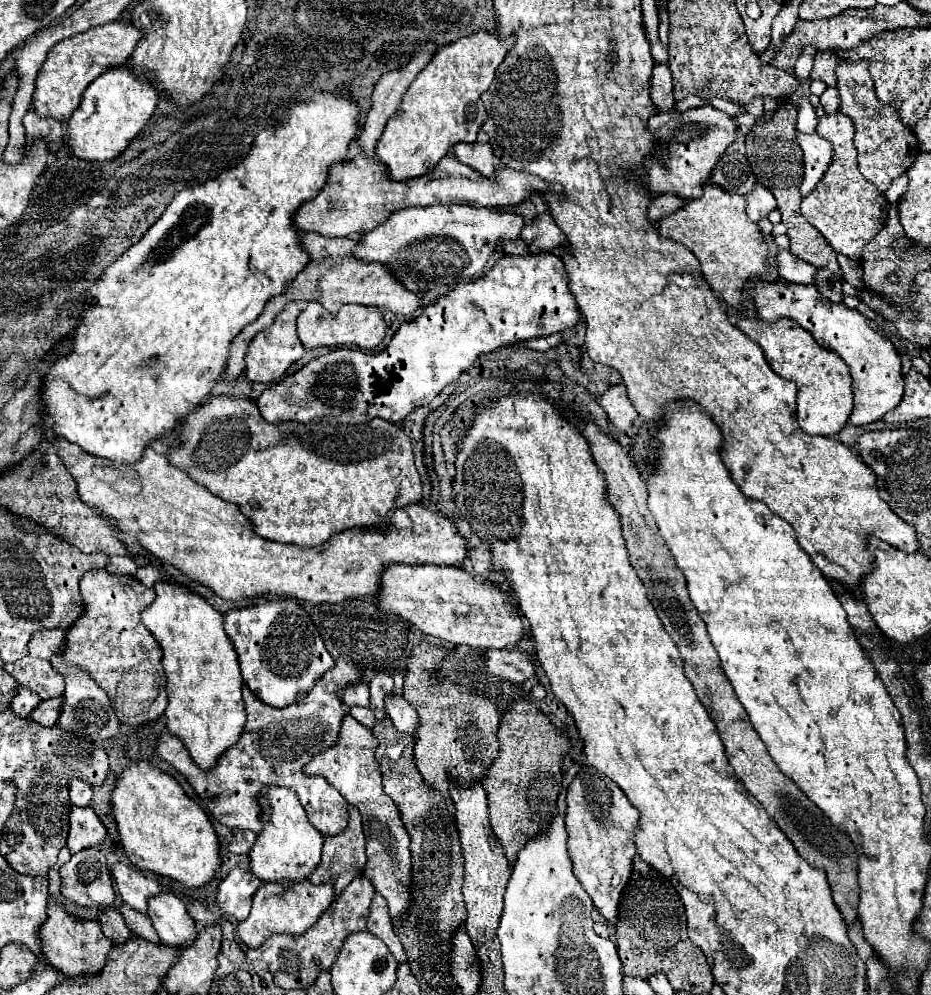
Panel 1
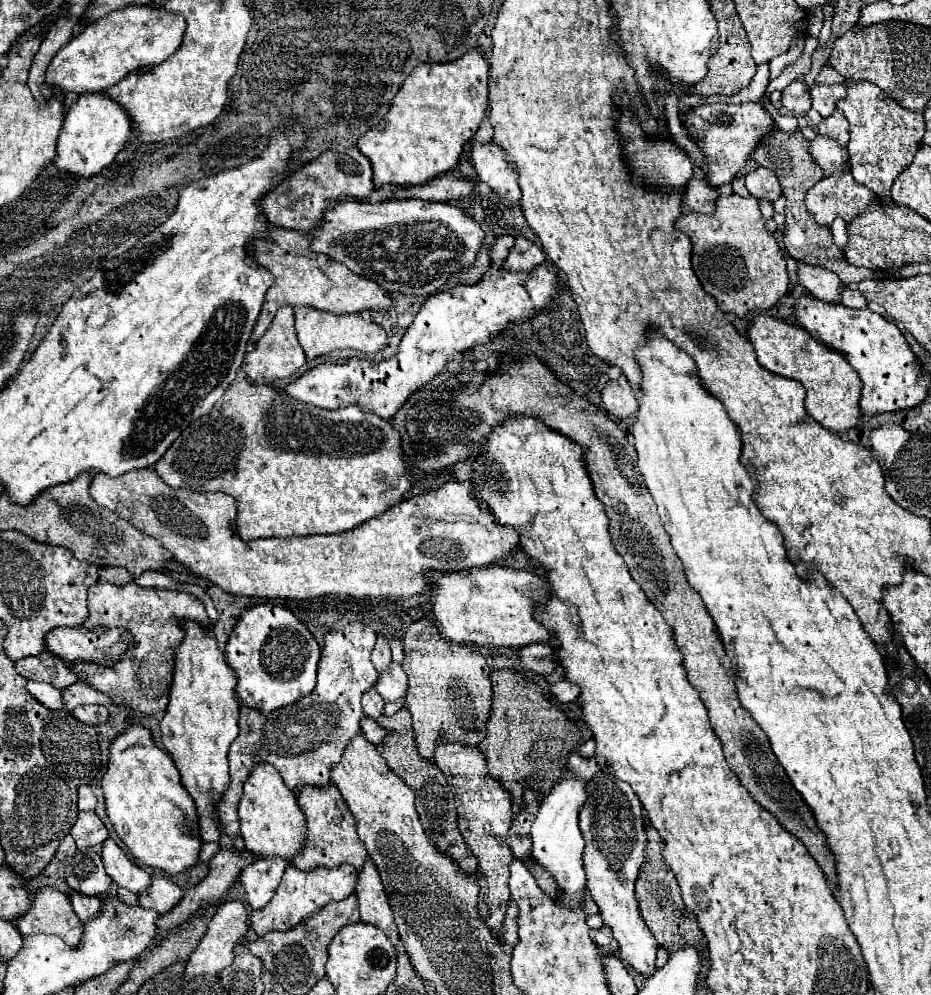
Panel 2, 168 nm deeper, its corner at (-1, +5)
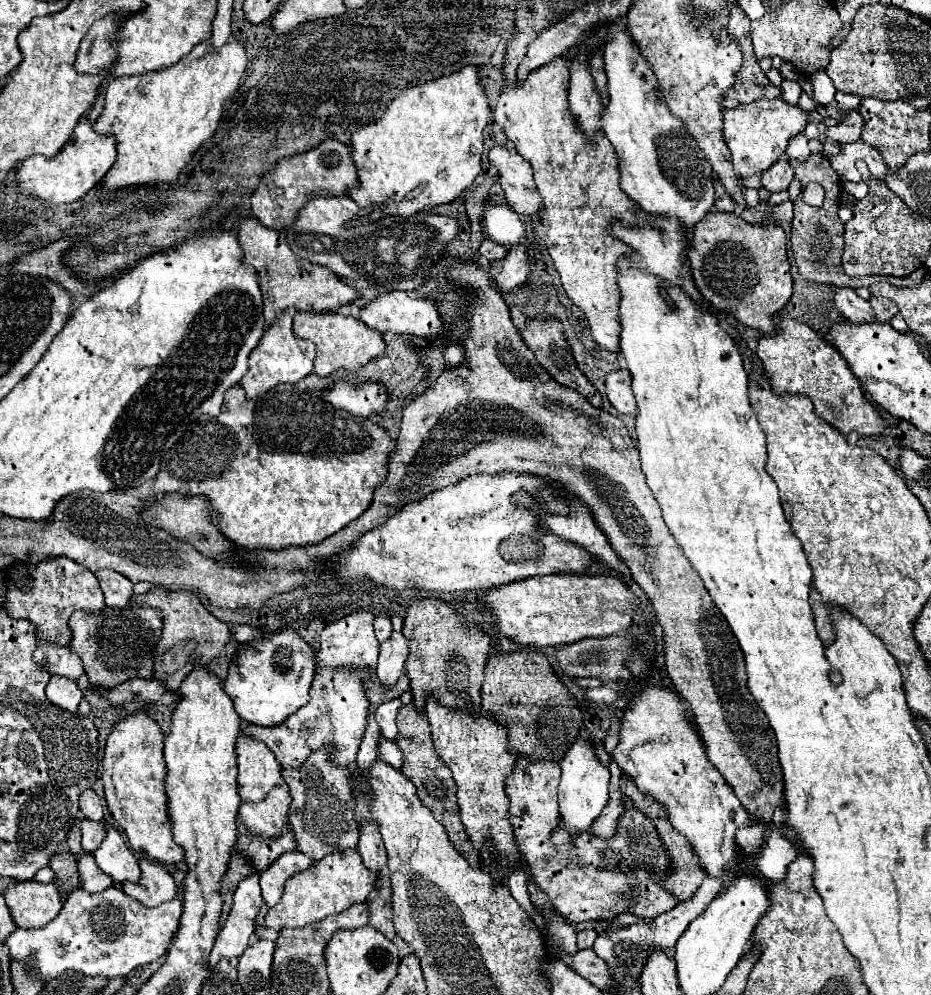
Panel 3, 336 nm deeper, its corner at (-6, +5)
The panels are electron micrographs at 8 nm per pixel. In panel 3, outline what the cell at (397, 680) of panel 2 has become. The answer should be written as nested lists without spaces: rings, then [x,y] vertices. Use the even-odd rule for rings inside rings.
[[[391,632],[389,640],[385,640],[379,646],[379,662],[377,662],[377,676],[381,678],[383,684],[395,684],[397,678],[405,670],[405,660],[407,660],[409,648],[407,648],[407,638],[403,632]]]

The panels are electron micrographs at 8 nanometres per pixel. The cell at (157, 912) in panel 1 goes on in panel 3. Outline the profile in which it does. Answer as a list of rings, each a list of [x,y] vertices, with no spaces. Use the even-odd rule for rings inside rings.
[[[147,858],[139,860],[141,878],[139,882],[123,882],[123,892],[139,900],[143,906],[157,906],[161,902],[173,900],[177,894],[171,874]]]

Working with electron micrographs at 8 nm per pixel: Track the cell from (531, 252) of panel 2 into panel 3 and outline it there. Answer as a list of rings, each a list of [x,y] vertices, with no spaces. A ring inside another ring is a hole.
[[[513,246],[501,262],[493,262],[489,268],[491,280],[497,284],[497,288],[503,294],[521,286],[527,274],[529,274],[529,264],[527,264],[527,252],[523,246]]]

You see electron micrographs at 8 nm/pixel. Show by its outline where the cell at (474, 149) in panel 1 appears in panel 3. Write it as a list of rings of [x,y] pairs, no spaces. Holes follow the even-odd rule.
[[[495,146],[489,150],[489,164],[499,170],[499,180],[507,196],[507,204],[517,214],[537,214],[543,200],[533,182],[533,170],[515,150]]]

